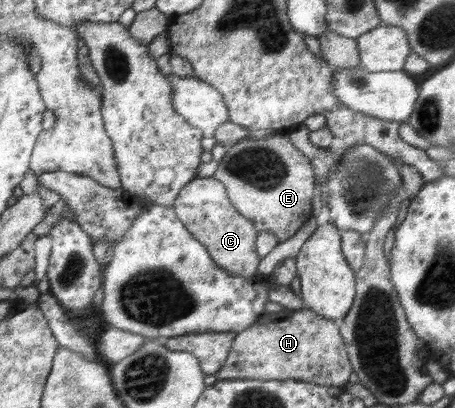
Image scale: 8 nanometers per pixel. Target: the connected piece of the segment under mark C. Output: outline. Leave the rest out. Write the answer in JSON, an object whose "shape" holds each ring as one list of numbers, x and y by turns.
{"shape":[[197,177,183,188,179,198,172,206,185,229,207,249,215,264,231,274,251,276,261,264,257,251,258,228,251,219,239,215,231,203,225,184,212,177]]}

